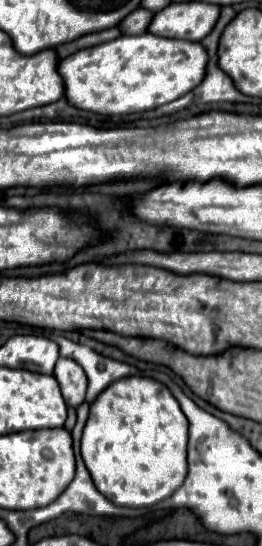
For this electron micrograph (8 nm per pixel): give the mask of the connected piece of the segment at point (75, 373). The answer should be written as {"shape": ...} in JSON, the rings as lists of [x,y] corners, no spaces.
{"shape":[[[60,358],[54,368],[54,378],[58,380],[58,384],[62,388],[62,396],[64,396],[66,404],[72,408],[78,408],[84,402],[86,386],[88,386],[84,370],[74,360]]]}

